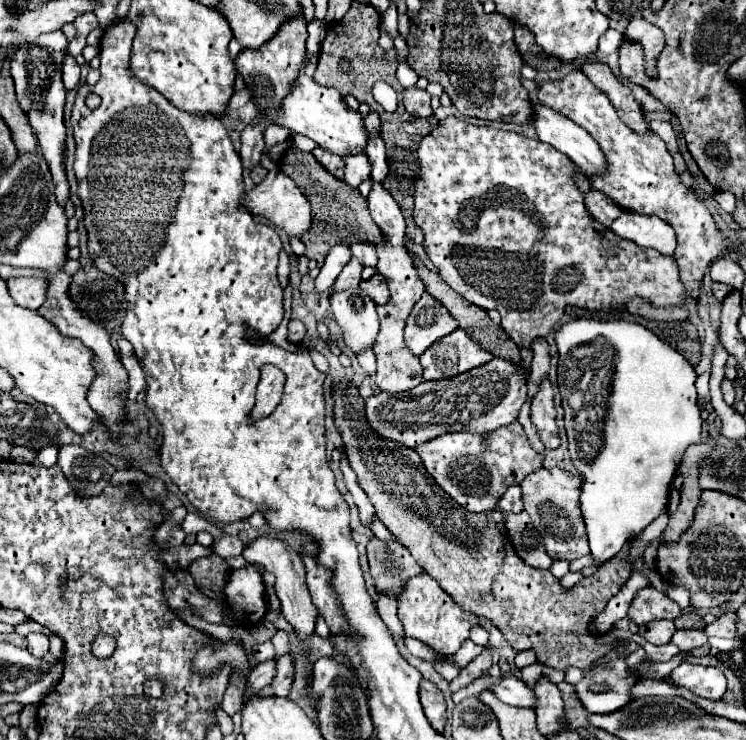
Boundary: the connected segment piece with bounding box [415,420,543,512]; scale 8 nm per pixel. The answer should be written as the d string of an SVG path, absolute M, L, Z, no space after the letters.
M515 420L489 436L489 448L481 446L479 434L453 432L443 434L423 446L417 446L415 452L423 458L427 472L435 482L463 508L469 512L487 512L495 510L499 498L507 492L509 484L519 484L523 478L543 464L543 454L535 454L525 438L523 426Z

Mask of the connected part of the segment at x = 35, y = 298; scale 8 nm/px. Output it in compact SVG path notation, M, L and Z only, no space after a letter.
M11 278L7 280L7 290L11 298L29 310L39 310L45 302L47 294L47 280L43 278Z

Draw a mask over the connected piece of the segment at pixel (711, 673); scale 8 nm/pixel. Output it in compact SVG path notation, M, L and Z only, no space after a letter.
M681 662L671 674L669 680L691 690L697 696L709 700L721 700L727 690L727 680L719 668L711 666L695 666L689 662Z

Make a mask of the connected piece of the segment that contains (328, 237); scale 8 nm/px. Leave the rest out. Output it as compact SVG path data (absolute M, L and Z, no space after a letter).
M287 150L283 158L279 160L279 168L283 174L293 178L303 194L307 196L311 210L313 210L313 228L303 234L305 242L305 256L311 260L317 260L319 266L323 266L323 260L327 252L335 246L341 244L341 240L357 240L363 244L379 244L383 242L383 236L379 232L379 226L373 224L373 218L367 208L367 198L359 194L357 188L347 186L345 182L333 178L313 156L311 152L297 152L297 150Z

